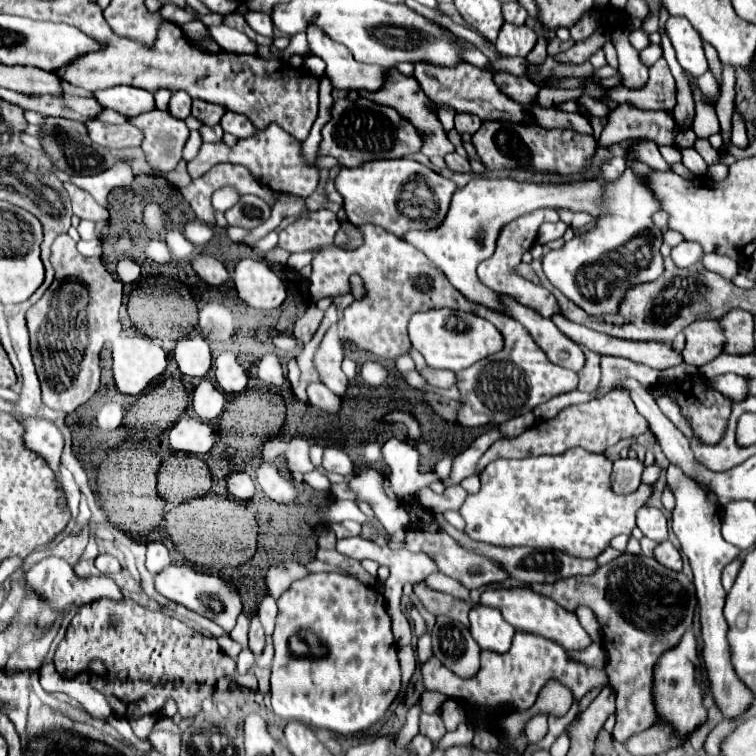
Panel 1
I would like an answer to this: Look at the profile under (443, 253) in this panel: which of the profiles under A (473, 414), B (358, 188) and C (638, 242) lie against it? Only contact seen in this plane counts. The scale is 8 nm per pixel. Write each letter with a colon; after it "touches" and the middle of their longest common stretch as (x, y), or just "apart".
A: touches (500, 313)
B: touches (436, 226)
C: touches (606, 186)

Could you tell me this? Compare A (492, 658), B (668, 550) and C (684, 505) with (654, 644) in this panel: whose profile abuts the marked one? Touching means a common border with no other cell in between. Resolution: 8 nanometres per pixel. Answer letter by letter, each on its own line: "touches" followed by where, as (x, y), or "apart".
A: touches (606, 676)
B: touches (663, 564)
C: touches (695, 594)

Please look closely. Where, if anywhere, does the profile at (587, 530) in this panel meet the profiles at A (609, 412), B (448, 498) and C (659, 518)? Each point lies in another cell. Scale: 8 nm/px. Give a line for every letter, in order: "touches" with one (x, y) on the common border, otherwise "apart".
A: touches (542, 454)
B: touches (463, 502)
C: touches (636, 514)

